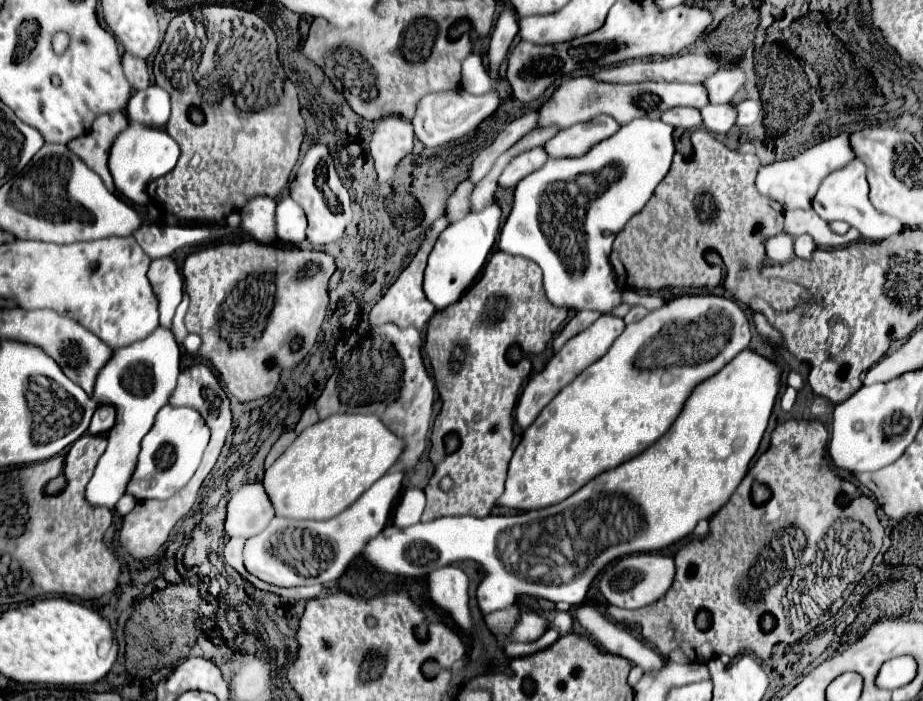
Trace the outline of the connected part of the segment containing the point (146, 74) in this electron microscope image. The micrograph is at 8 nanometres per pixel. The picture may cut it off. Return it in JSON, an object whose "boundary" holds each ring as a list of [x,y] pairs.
{"boundary":[[[122,57],[122,65],[124,65],[124,73],[132,85],[132,89],[146,89],[150,85],[150,77],[152,77],[152,71],[150,67],[146,65],[146,61],[140,61],[140,59],[134,59],[134,57]]]}

